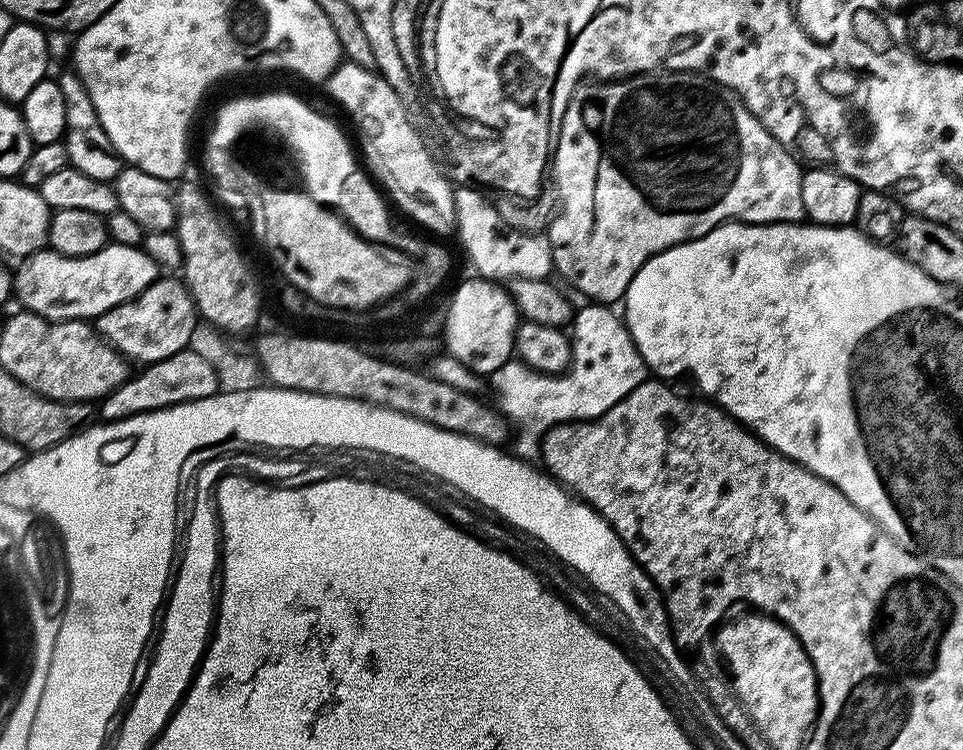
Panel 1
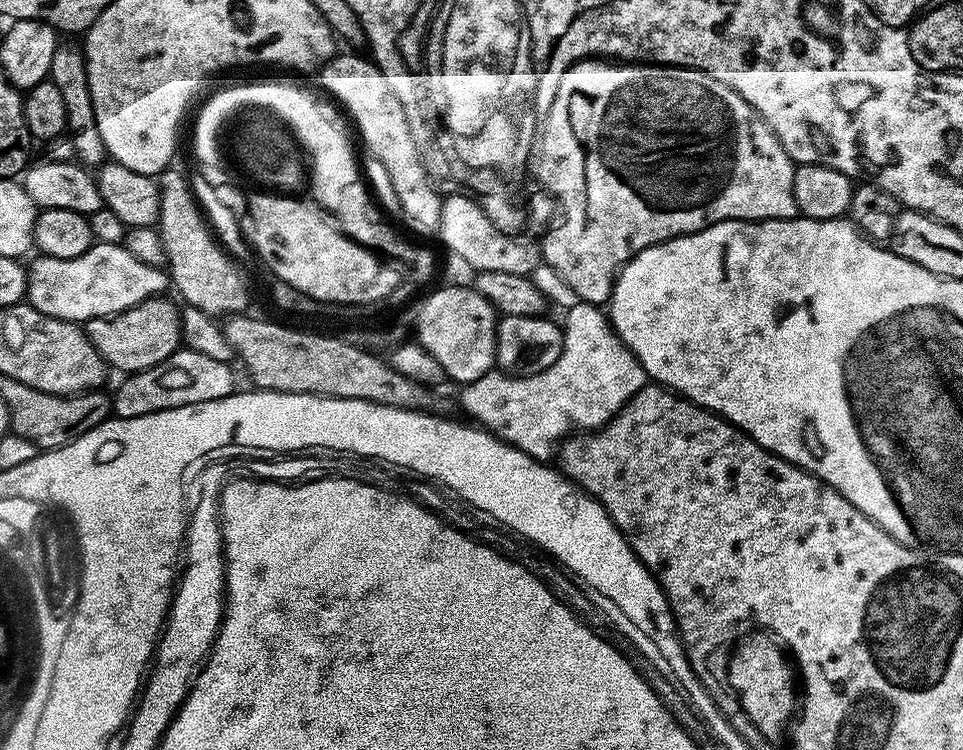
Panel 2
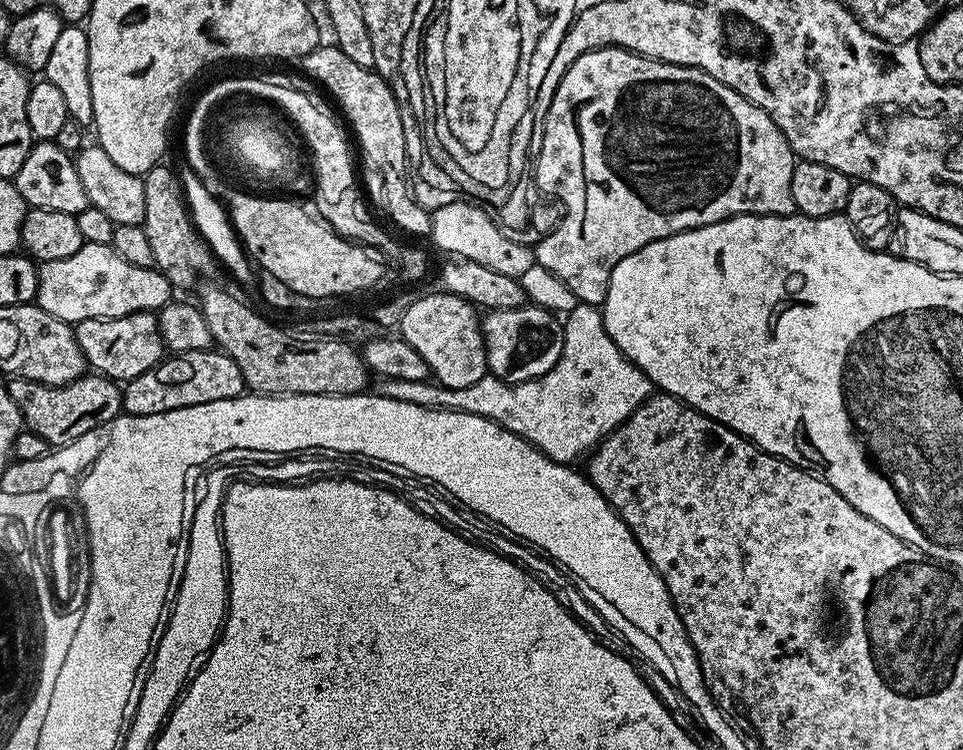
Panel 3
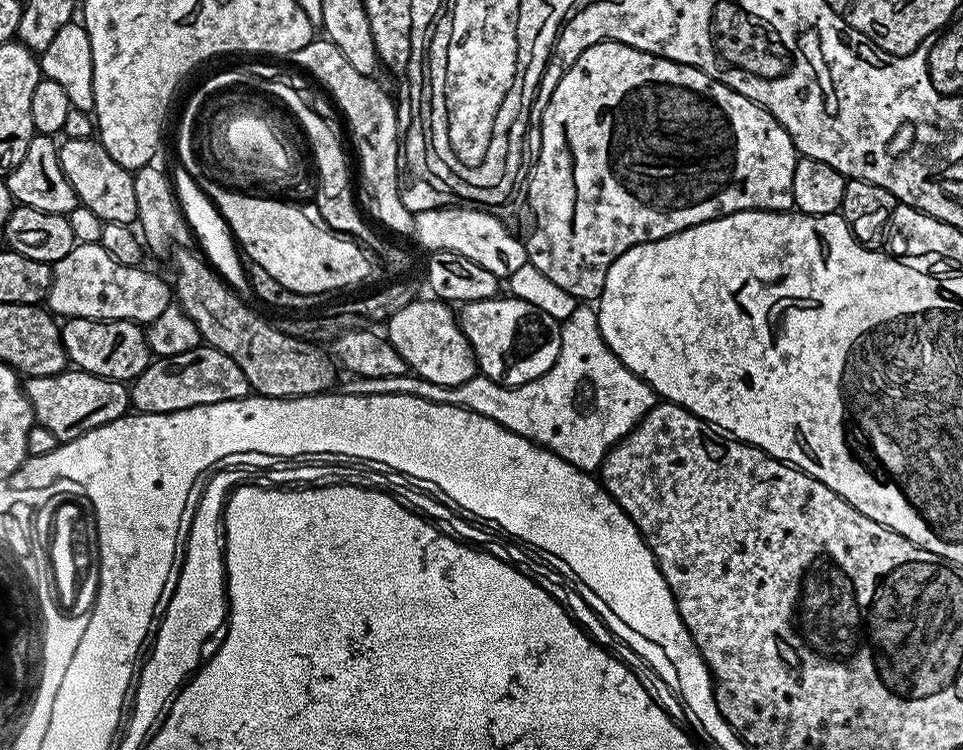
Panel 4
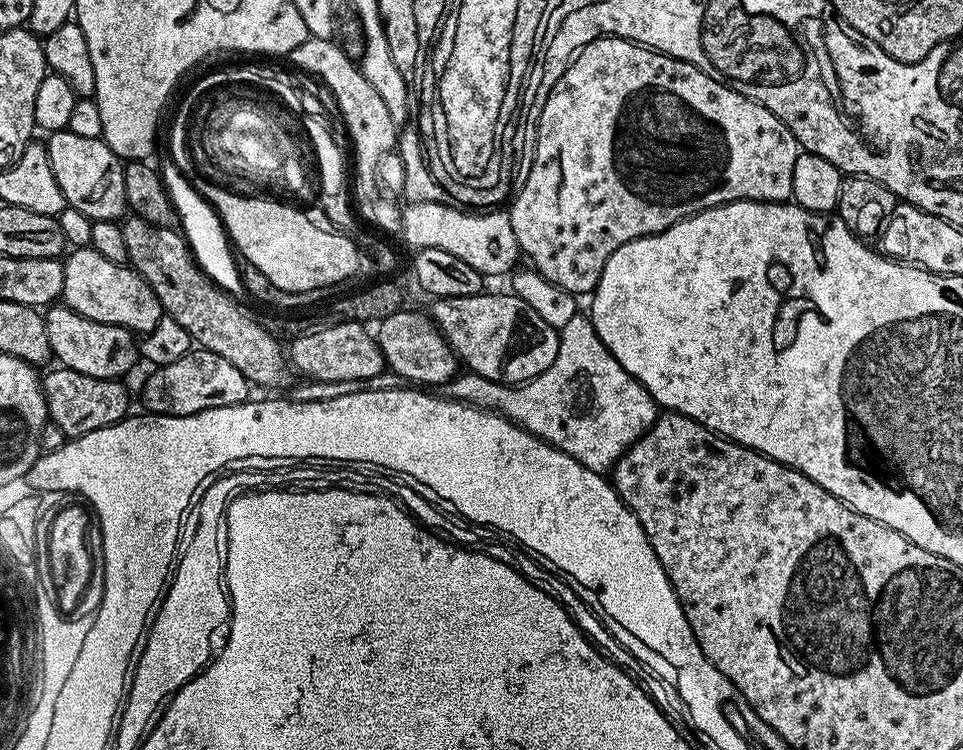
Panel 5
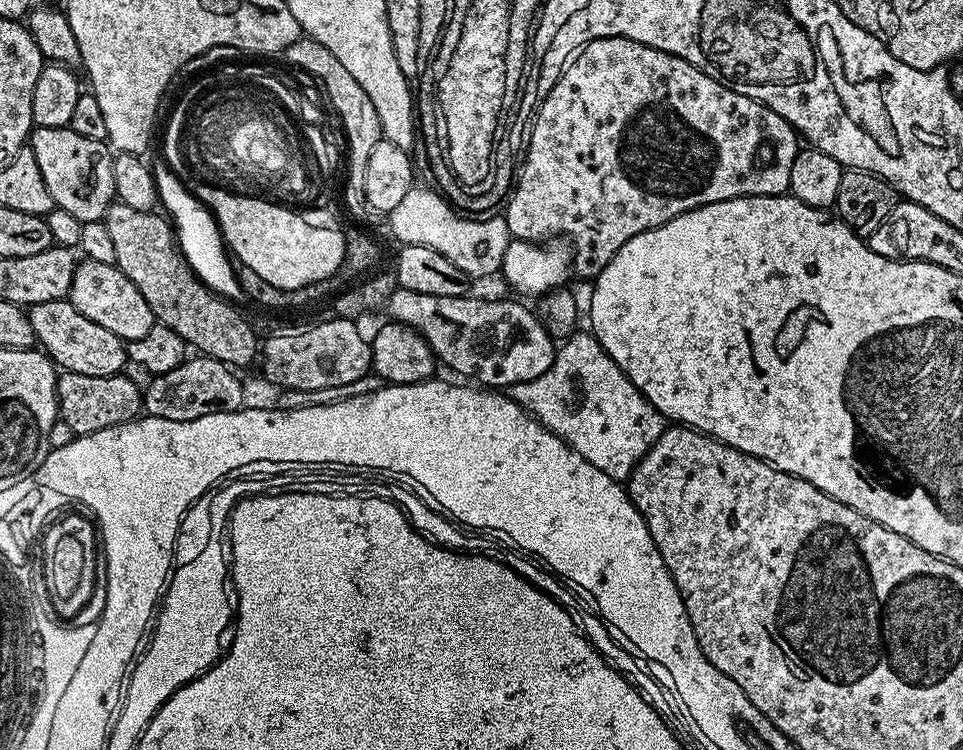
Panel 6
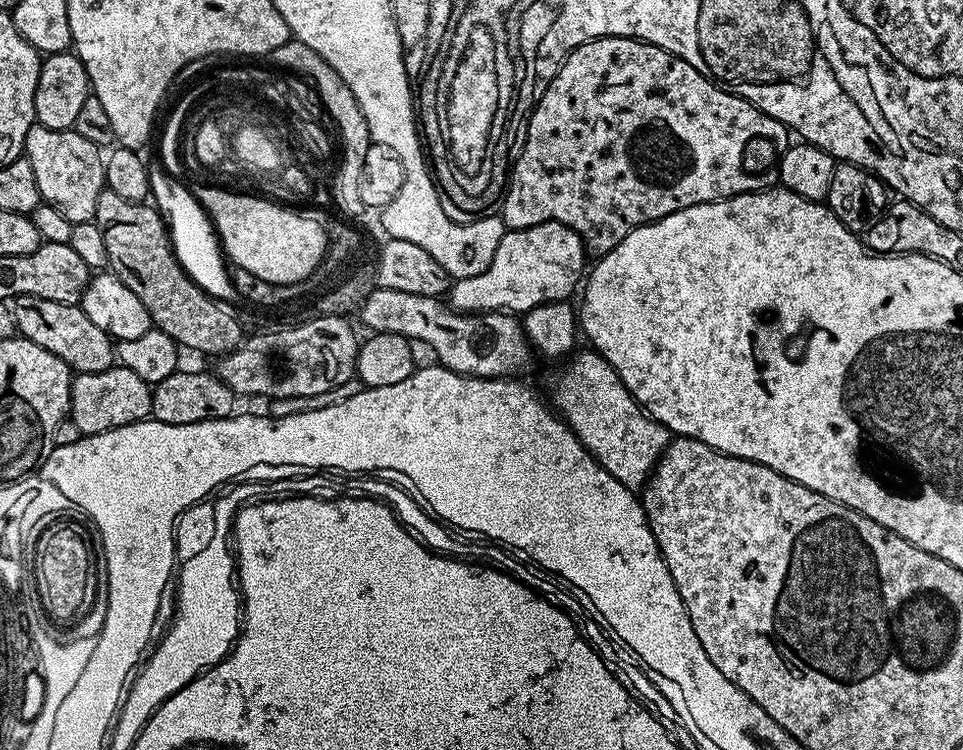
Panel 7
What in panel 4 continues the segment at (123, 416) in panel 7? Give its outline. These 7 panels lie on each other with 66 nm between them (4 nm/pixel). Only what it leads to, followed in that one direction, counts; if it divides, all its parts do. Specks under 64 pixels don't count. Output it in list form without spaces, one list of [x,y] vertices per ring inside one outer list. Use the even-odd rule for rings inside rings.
[[[65,370],[53,376],[29,376],[23,385],[32,411],[36,413],[36,423],[53,431],[61,442],[78,438],[98,426],[106,426],[106,422],[114,422],[130,412],[130,388],[122,380]]]

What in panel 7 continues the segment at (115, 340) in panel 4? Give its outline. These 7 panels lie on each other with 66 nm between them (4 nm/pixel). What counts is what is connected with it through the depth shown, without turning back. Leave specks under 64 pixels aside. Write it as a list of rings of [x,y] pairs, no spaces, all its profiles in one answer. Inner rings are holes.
[[[16,296],[10,302],[10,307],[17,333],[23,339],[42,346],[42,350],[50,350],[50,354],[62,358],[62,362],[66,362],[73,373],[101,372],[117,363],[112,337],[106,334],[106,330],[94,326],[79,304],[50,302],[50,298]]]

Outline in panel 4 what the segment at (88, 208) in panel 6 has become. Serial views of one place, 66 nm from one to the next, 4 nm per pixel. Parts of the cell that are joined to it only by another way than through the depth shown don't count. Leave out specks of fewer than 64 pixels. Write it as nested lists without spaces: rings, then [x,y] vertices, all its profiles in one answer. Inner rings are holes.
[[[99,139],[68,140],[58,148],[62,174],[74,186],[74,194],[79,203],[85,204],[98,218],[105,222],[122,222],[136,224],[138,201],[134,198],[134,175],[129,169],[123,168],[101,146]]]

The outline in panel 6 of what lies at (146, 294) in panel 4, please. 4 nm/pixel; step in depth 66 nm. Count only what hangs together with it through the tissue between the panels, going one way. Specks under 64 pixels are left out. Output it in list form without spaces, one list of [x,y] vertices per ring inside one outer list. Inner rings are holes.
[[[81,259],[74,272],[70,299],[79,312],[90,318],[90,322],[106,326],[110,334],[118,334],[118,338],[125,342],[146,337],[158,323],[150,306],[146,306],[146,298],[142,298],[142,290],[138,290],[138,286],[134,286],[134,282],[130,282],[115,264]]]

